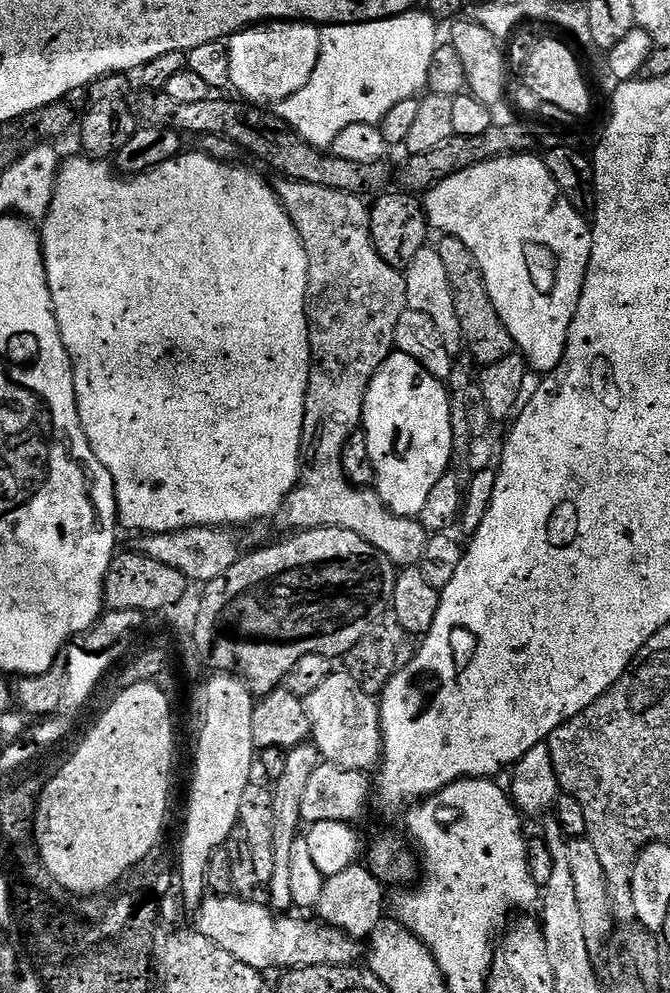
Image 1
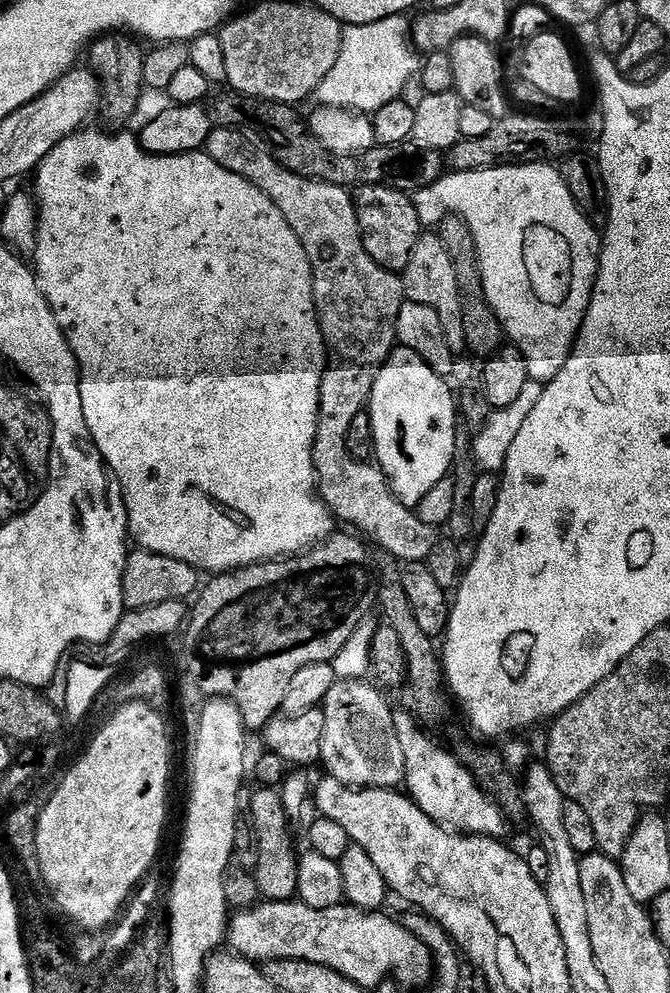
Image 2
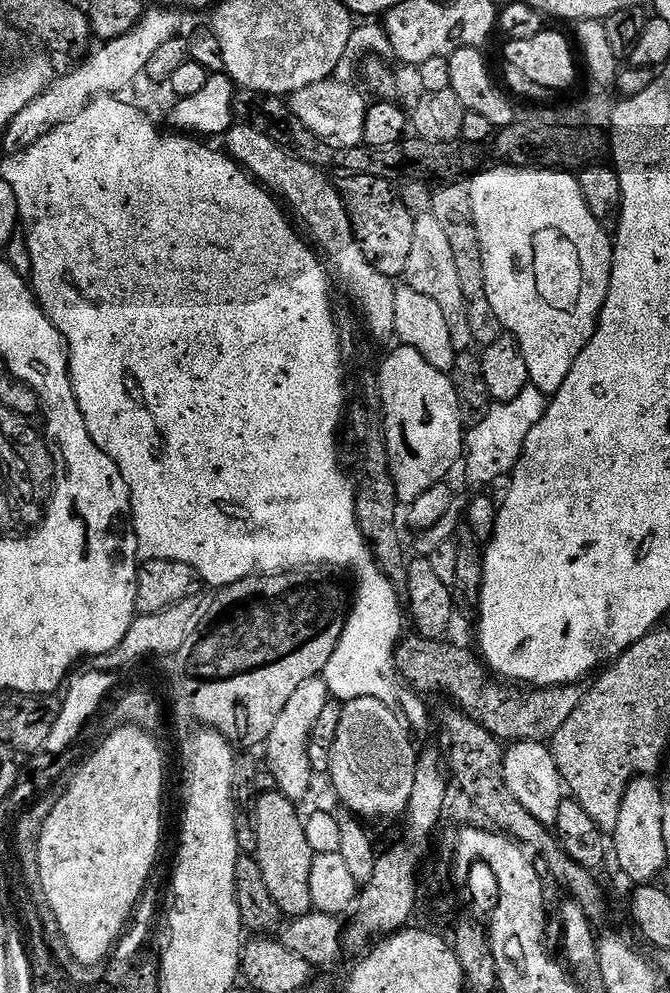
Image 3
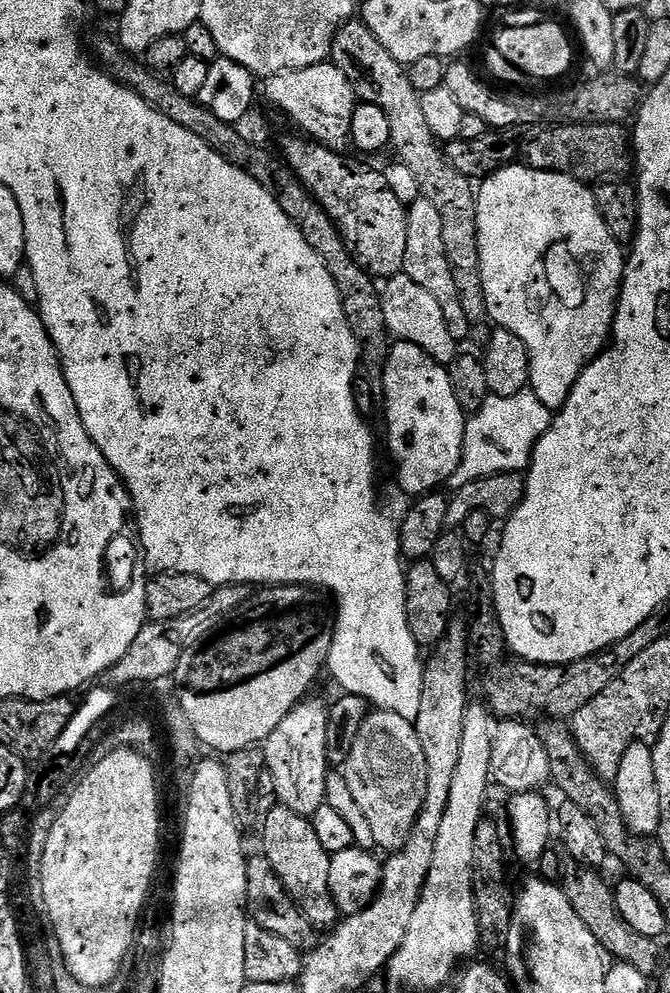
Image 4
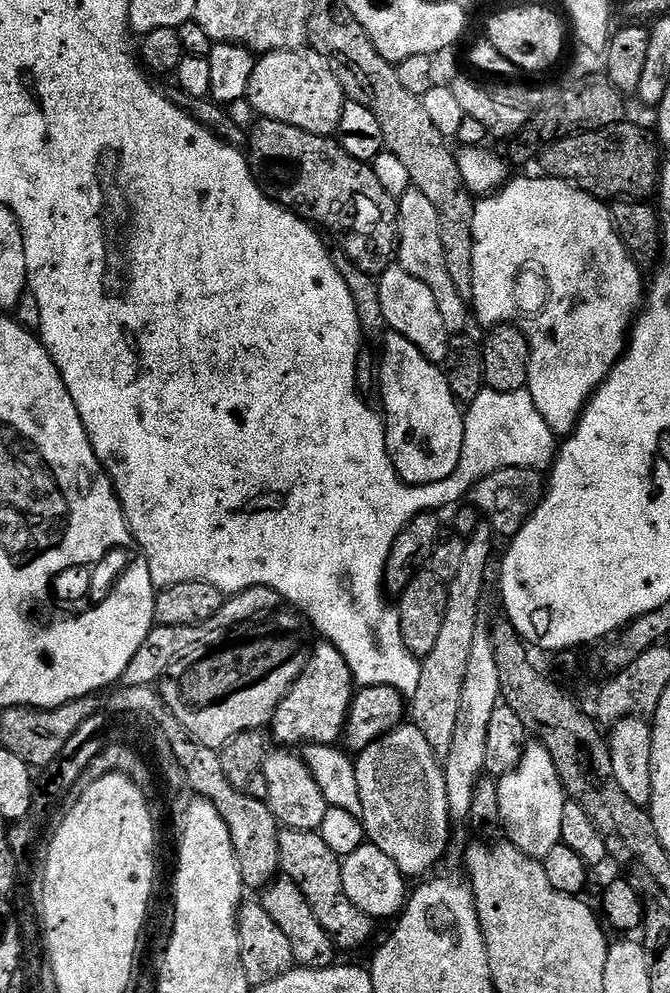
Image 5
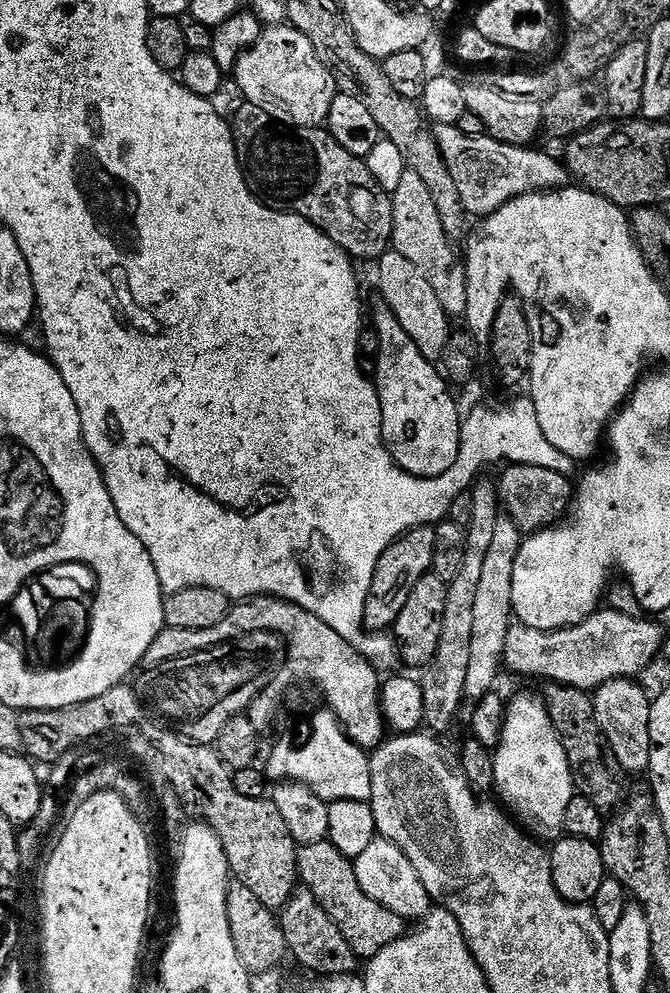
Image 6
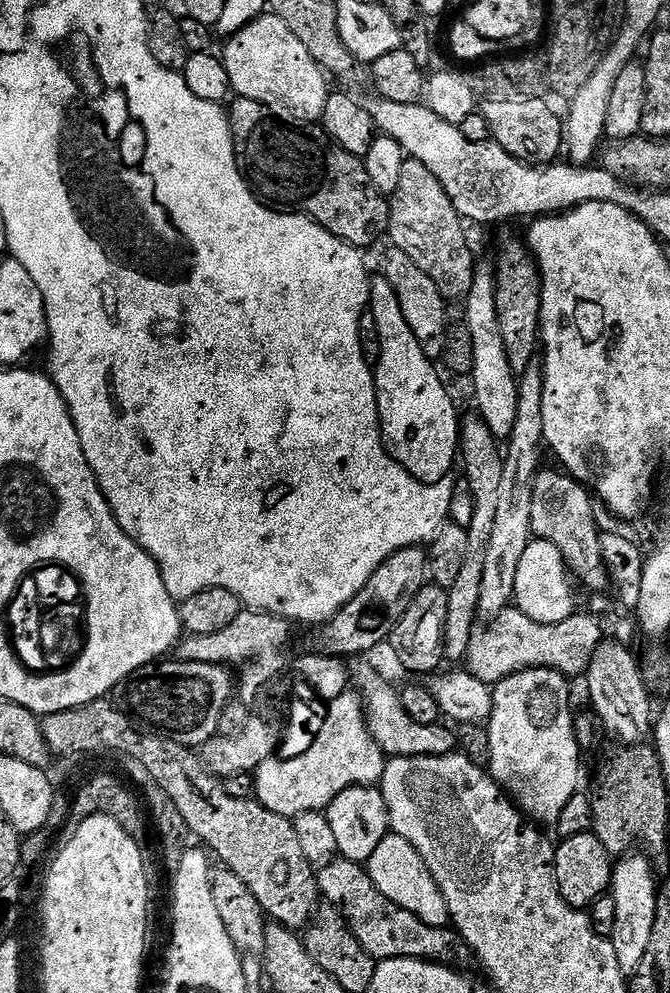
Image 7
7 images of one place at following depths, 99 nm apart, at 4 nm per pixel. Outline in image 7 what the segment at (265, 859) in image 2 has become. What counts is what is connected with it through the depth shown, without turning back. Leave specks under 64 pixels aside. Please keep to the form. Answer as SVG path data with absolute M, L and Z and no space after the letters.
M343 858L330 860L316 872L316 886L319 895L323 899L325 896L328 899L325 901L344 916L344 921L350 926L354 938L362 942L362 950L366 950L366 954L370 954L378 962L410 958L451 965L456 956L455 963L460 965L470 960L470 949L467 944L461 942L459 932L448 926L426 926L426 922L422 922L422 918L414 918L410 910L394 906L394 902L390 902L386 894L382 894L372 885L368 869L363 863Z

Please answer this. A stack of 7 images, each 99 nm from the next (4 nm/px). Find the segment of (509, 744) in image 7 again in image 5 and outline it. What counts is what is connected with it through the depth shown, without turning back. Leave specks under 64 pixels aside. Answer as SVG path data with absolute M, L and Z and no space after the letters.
M539 742L527 743L519 766L499 777L497 784L499 818L507 841L530 857L544 859L560 843L563 811L568 803L567 793L558 778L550 752Z

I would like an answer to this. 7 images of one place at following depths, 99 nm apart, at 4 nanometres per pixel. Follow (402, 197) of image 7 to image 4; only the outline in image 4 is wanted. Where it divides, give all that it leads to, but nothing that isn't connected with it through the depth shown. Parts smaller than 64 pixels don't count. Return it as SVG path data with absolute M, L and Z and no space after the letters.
M421 198L407 205L407 210L406 258L403 275L414 278L418 286L422 286L429 294L434 294L434 298L438 298L438 306L442 306L442 314L446 317L446 326L450 326L450 338L464 342L470 331L470 325L462 310L462 302L458 302L454 274L446 258L446 246L442 242L442 217L438 214L438 206Z

